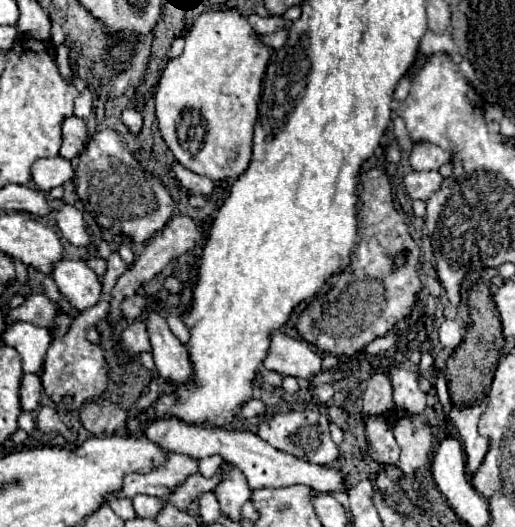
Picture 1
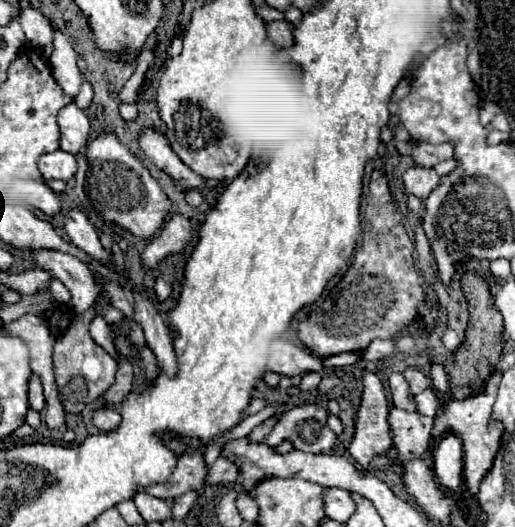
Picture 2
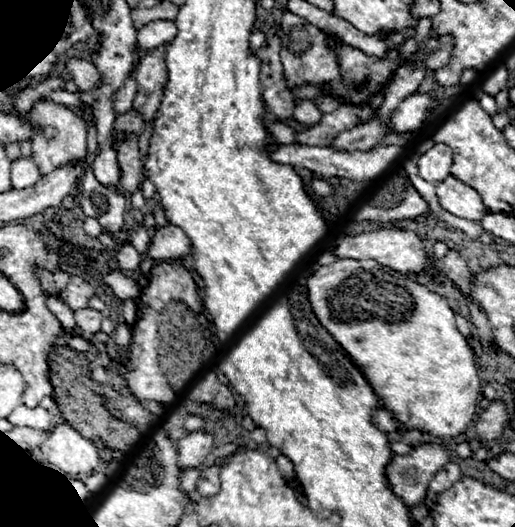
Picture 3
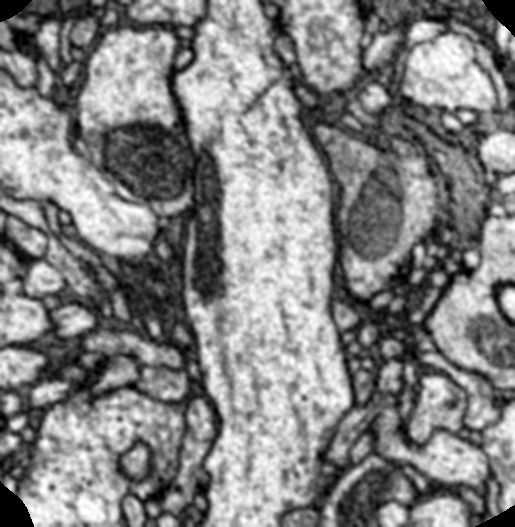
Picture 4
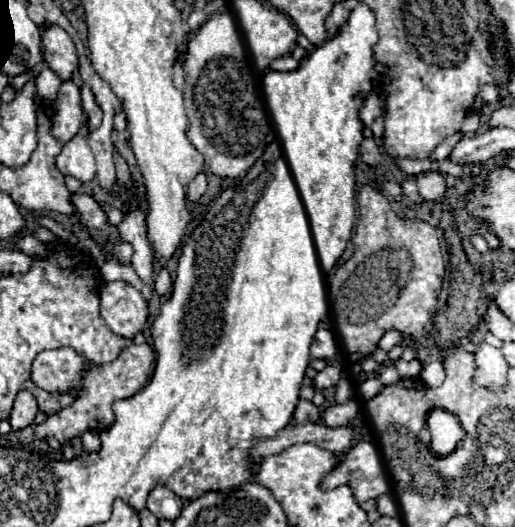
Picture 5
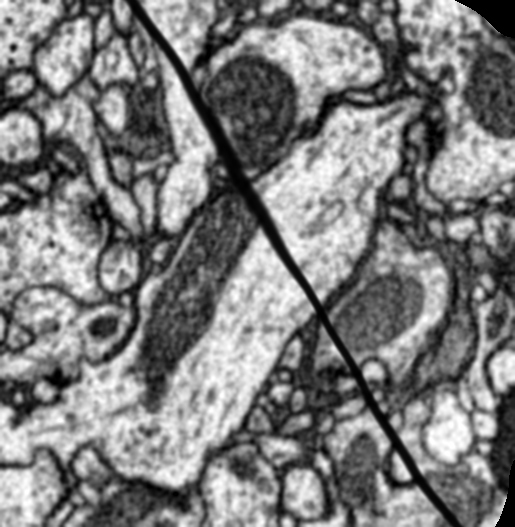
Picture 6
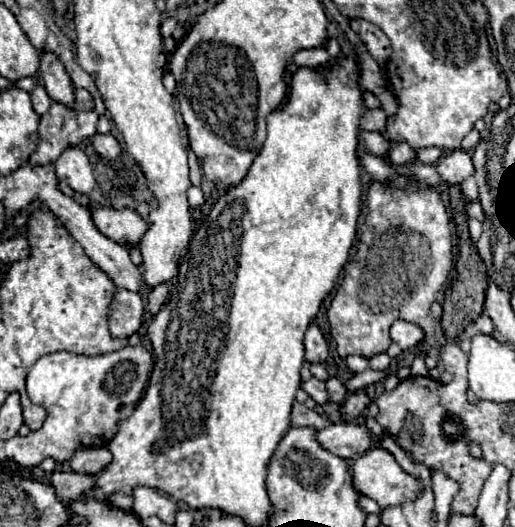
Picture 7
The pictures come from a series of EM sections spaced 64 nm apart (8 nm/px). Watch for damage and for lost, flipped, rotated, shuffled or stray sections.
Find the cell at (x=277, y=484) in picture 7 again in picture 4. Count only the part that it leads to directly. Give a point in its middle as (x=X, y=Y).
(x=446, y=458)

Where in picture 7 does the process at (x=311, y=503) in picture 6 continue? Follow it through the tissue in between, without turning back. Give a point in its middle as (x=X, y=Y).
(x=378, y=475)

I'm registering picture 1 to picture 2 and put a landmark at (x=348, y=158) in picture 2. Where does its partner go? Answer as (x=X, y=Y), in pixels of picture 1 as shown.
(x=347, y=161)

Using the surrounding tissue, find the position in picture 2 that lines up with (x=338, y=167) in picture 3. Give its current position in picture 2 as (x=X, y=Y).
(x=134, y=287)

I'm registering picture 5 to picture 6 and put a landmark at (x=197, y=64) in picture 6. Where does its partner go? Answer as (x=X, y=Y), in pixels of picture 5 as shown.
(x=175, y=72)

